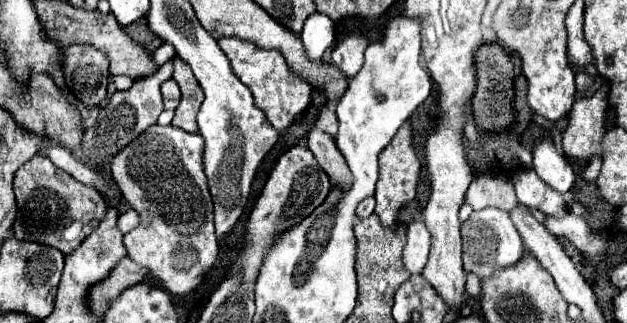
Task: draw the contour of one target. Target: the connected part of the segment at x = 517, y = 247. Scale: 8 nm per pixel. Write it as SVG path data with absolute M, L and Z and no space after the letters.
M488 207L470 215L468 221L462 223L462 259L464 271L474 273L480 279L492 277L494 271L506 269L518 263L526 255L526 247L522 243L520 233L516 231L514 223L510 221L508 213L496 207Z

